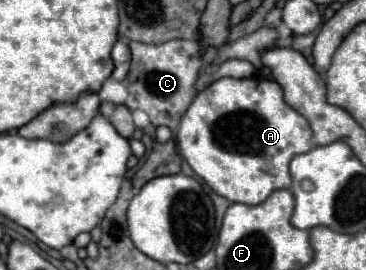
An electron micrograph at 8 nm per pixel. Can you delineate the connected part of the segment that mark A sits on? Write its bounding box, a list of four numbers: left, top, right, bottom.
[176,78,312,204]

